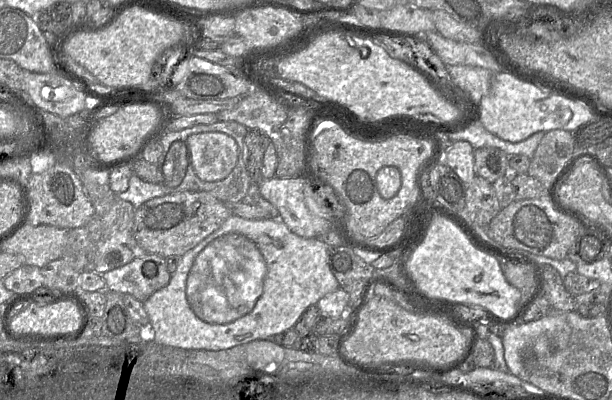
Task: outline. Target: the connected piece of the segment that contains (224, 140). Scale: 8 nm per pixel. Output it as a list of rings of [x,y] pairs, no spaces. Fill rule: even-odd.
[[[206,132],[187,138],[195,174],[205,182],[226,178],[237,164],[235,140],[221,132]]]

